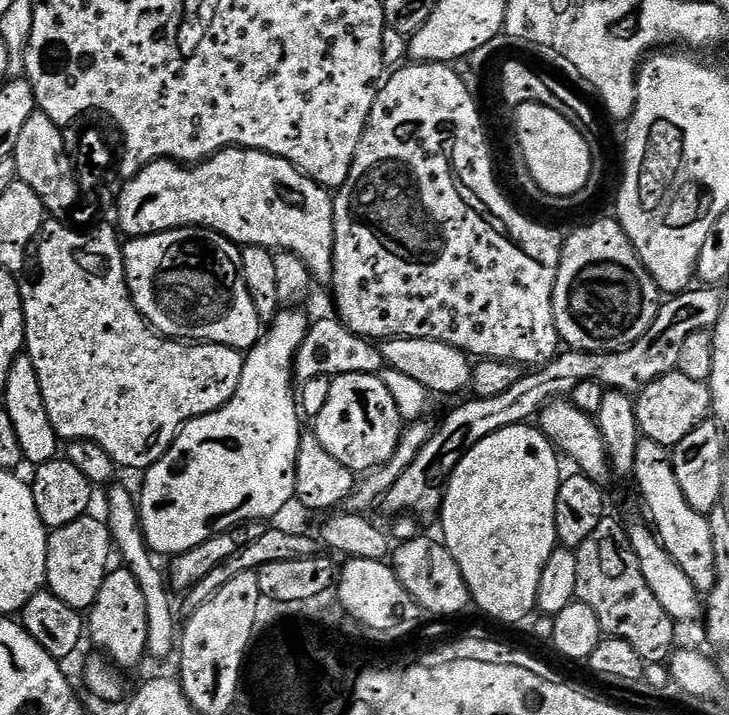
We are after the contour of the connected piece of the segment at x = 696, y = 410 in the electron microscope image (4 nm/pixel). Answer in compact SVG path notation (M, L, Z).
M668 372L662 378L650 382L638 393L634 400L636 421L640 435L645 440L653 440L665 446L675 446L690 434L712 411L710 390L705 382L694 382L681 372Z

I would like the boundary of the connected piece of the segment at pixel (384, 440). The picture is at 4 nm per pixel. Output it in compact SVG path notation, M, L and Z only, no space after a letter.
M350 373L331 377L326 406L314 418L314 435L333 458L338 458L354 474L367 474L382 467L394 454L400 441L402 421L390 390L383 379L370 373Z

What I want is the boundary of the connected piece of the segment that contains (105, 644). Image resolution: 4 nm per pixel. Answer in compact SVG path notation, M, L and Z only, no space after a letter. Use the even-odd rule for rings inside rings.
M116 566L109 571L108 577L102 582L102 590L98 590L98 598L87 613L86 632L90 640L93 640L101 648L97 649L121 670L132 668L140 659L145 659L148 651L146 601L142 598L142 590L138 590L138 582L134 582L134 574L130 574L127 568Z

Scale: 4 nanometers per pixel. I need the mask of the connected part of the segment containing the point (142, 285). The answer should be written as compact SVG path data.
M175 228L153 232L151 236L137 236L127 243L123 245L123 250L128 289L136 308L160 335L241 350L253 348L260 341L262 321L250 298L246 282L240 277L241 245L209 228Z

